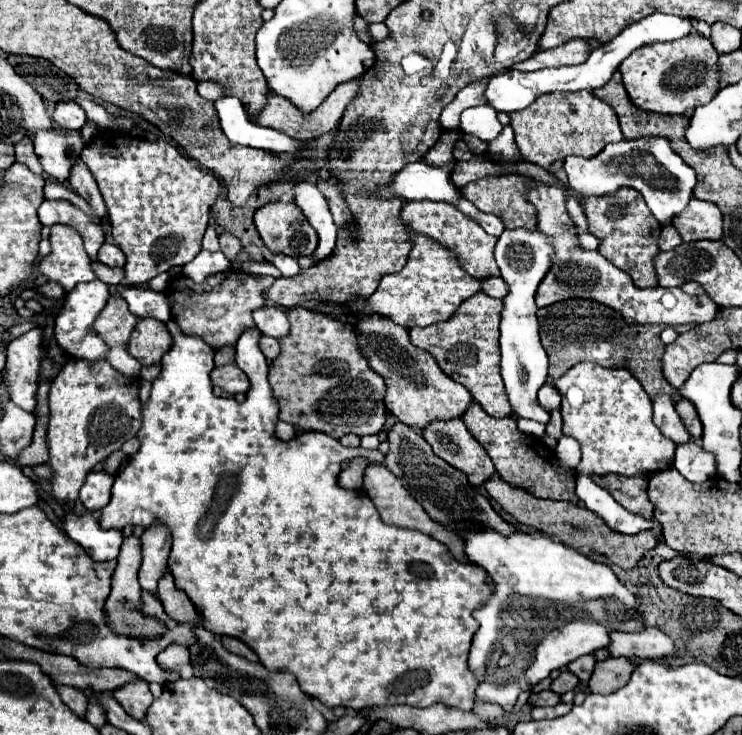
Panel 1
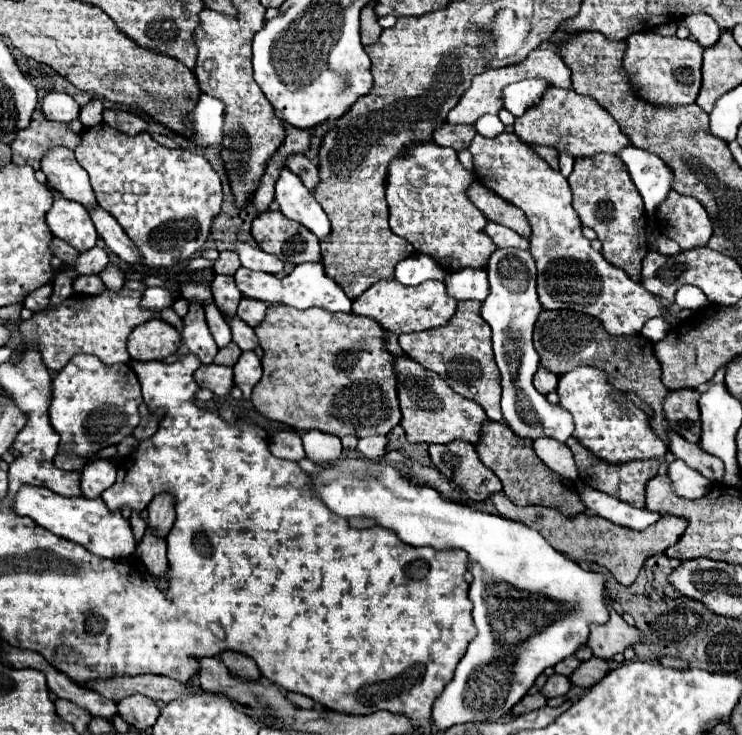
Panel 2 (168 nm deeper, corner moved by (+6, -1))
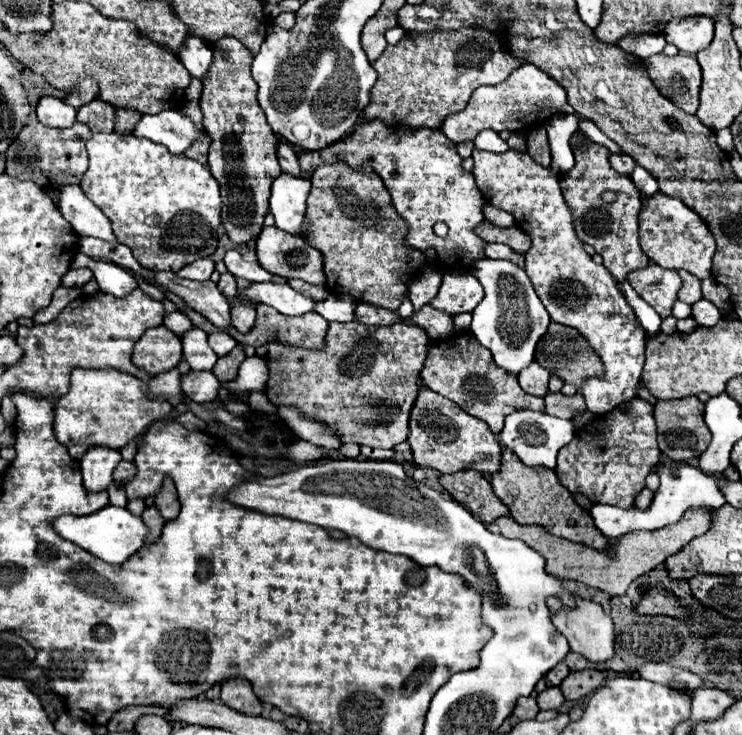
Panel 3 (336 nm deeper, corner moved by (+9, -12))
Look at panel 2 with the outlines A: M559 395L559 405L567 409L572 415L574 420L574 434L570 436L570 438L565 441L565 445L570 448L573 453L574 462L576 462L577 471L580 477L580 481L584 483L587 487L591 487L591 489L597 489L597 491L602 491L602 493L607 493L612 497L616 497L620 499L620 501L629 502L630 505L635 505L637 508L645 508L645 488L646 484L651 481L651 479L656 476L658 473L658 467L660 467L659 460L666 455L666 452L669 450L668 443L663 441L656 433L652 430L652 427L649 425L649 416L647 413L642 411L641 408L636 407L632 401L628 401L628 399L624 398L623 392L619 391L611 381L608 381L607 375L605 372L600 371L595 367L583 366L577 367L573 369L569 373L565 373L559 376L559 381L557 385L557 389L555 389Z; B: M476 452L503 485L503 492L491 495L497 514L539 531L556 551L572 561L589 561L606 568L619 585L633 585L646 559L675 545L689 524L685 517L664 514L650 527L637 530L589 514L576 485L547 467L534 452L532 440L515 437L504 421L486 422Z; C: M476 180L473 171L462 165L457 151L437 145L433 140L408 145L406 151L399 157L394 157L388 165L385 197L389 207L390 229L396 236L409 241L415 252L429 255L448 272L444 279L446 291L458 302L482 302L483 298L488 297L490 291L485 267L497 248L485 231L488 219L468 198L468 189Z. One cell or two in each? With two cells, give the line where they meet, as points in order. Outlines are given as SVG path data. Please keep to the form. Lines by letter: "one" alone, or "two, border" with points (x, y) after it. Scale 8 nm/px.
A: two, border (573, 435), (583, 446), (607, 462), (619, 463), (653, 457), (659, 459)
B: two, border (503, 491), (516, 505), (549, 506), (565, 516), (586, 512)
C: two, border (484, 269), (464, 266), (458, 270), (448, 272)

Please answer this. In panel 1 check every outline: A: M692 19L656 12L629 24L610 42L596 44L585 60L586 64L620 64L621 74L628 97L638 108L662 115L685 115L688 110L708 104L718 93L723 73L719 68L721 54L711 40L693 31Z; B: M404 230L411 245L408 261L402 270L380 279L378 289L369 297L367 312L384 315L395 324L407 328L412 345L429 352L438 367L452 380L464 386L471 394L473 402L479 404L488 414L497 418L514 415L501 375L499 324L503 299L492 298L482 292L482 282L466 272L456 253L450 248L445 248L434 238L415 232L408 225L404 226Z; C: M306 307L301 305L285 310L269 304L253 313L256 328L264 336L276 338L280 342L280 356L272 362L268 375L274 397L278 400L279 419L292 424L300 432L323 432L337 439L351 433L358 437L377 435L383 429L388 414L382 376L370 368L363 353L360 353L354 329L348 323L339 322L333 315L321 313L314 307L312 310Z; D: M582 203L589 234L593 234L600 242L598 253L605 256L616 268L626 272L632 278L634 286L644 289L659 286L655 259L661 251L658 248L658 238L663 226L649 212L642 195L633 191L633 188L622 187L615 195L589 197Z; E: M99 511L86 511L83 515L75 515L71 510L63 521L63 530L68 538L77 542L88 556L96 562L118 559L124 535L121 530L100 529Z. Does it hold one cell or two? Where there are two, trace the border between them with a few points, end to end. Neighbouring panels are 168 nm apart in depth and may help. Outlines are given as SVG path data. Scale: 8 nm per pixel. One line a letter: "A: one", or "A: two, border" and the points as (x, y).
A: two, border (693, 32), (671, 41), (641, 45), (634, 49), (620, 64)
B: two, border (481, 291), (470, 295), (445, 320), (427, 326), (414, 326), (408, 329)
C: two, border (286, 310), (285, 313), (290, 327), (288, 333), (279, 340)
D: one
E: one

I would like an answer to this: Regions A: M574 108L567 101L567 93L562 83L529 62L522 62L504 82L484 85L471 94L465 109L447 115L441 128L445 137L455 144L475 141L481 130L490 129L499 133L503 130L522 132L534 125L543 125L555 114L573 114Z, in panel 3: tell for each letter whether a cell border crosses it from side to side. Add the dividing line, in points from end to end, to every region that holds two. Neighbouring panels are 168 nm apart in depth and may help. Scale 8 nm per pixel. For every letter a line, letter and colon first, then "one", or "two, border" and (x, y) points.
A: one

